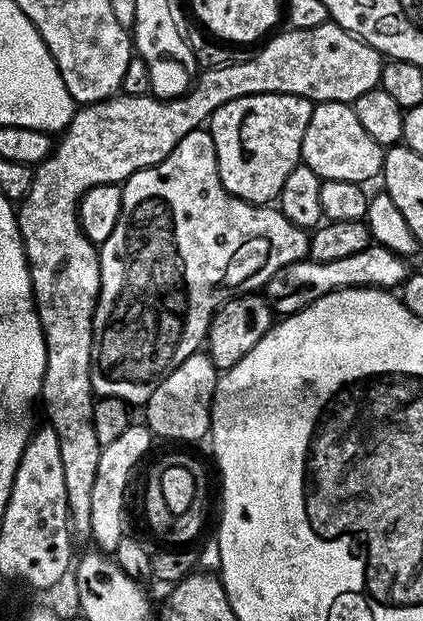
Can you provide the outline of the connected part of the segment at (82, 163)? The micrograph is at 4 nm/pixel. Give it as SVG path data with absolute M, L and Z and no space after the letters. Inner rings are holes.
M330 20L326 24L318 24L318 28L302 28L301 30L284 28L284 31L282 31L281 34L275 34L276 33L273 33L271 37L263 43L265 46L262 47L261 50L257 49L250 56L250 60L242 60L242 64L209 66L201 69L199 73L195 75L192 89L180 98L170 98L165 100L157 98L151 93L126 94L120 92L111 98L107 98L104 102L89 102L81 105L79 109L77 109L76 115L70 120L68 127L66 127L59 135L52 153L49 154L39 166L35 167L32 175L32 183L30 184L30 192L19 203L18 221L20 224L20 235L24 241L24 255L28 258L28 271L30 272L30 280L32 281L32 298L36 302L38 320L42 324L44 343L46 344L46 356L48 357L46 360L44 383L40 389L40 398L42 399L42 406L44 402L45 412L48 413L47 421L54 428L54 432L58 432L58 444L62 444L62 473L66 476L68 520L70 523L70 529L77 539L85 538L85 540L88 540L92 537L92 529L90 528L90 499L94 493L94 476L98 476L98 460L100 459L100 452L102 449L98 444L98 436L94 432L94 424L92 423L92 404L94 401L94 395L92 392L92 381L90 380L90 368L92 367L92 321L94 320L94 312L96 311L96 301L100 295L100 256L97 243L91 242L82 232L82 228L80 227L80 201L82 200L84 193L90 188L94 188L95 186L106 186L109 184L123 184L124 181L126 181L134 172L138 172L142 168L157 166L159 162L166 160L166 156L170 156L170 152L179 144L182 140L182 136L186 136L190 132L201 129L201 127L211 119L213 112L218 108L222 108L222 104L230 104L230 100L238 100L242 96L254 96L255 94L293 94L299 98L309 98L313 104L317 102L347 102L351 104L354 100L358 100L358 96L362 96L362 92L370 92L371 90L377 89L380 85L380 73L384 67L381 54L378 53L373 46L363 42L361 38L356 38L350 32L346 32L346 28L342 28L337 22Z

